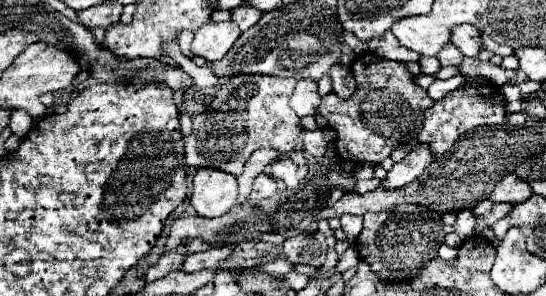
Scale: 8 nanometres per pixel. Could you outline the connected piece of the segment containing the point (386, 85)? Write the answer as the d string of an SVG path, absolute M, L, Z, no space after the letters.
M367 52L351 64L351 70L357 80L353 96L343 100L335 92L325 94L319 104L319 114L329 122L329 128L337 132L335 148L343 160L355 164L381 164L397 146L419 136L423 114L435 100L415 82L405 62Z

